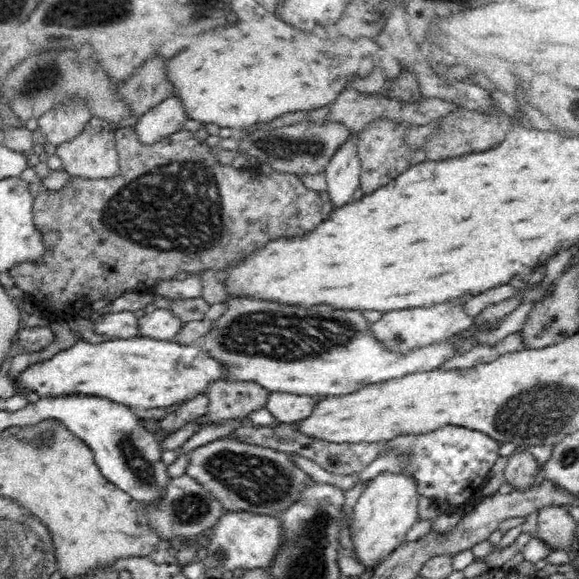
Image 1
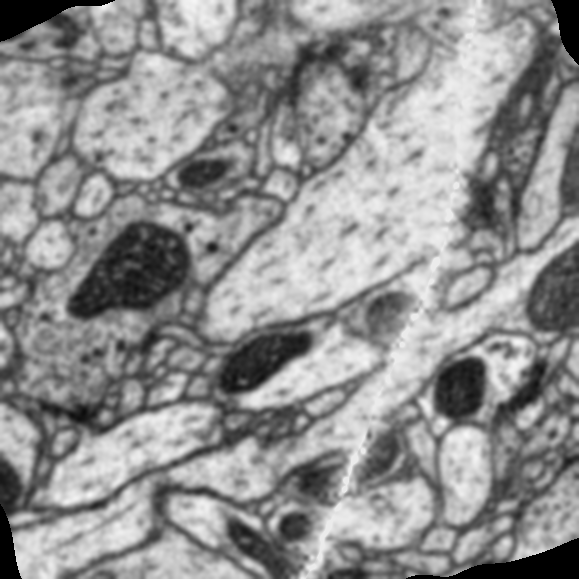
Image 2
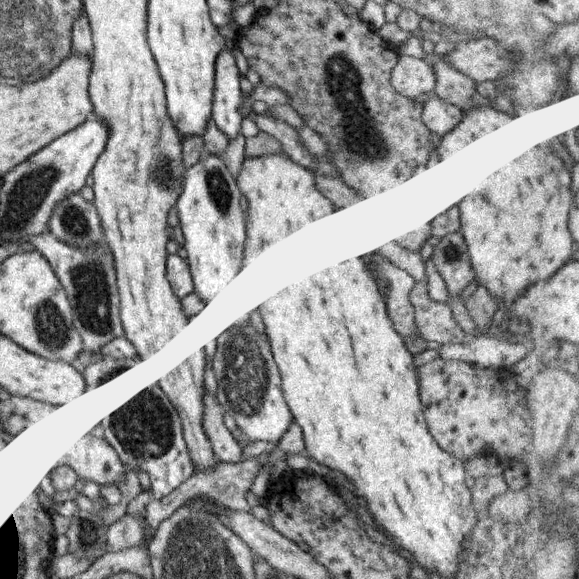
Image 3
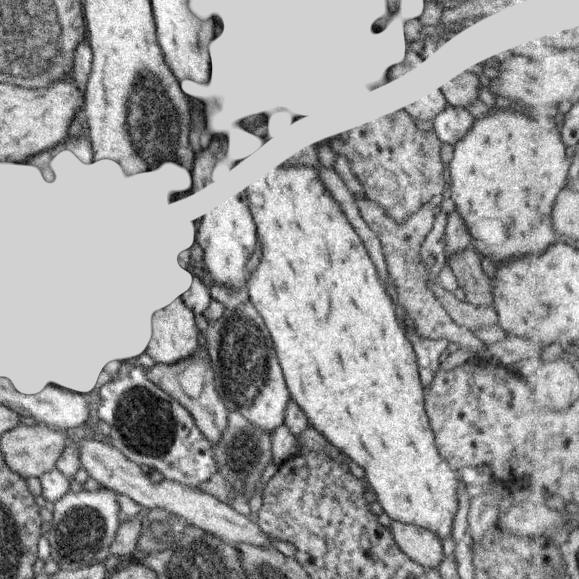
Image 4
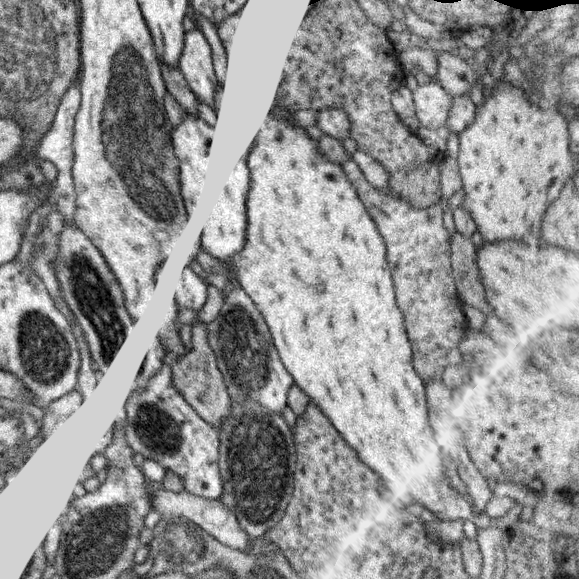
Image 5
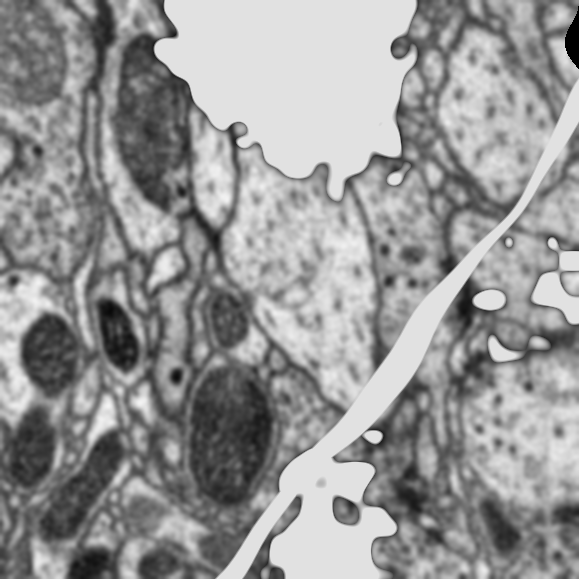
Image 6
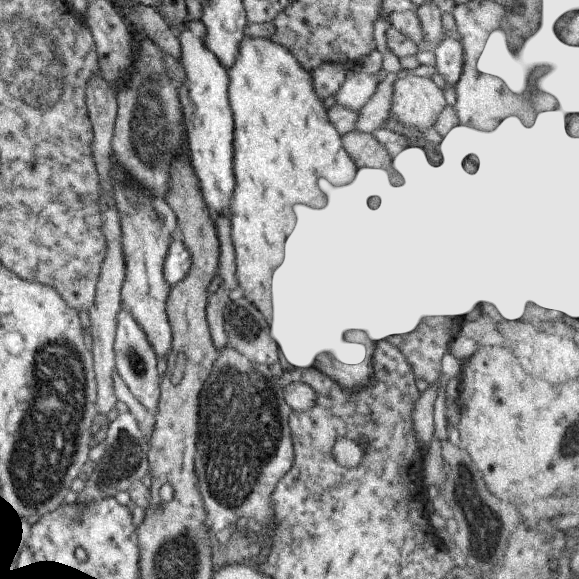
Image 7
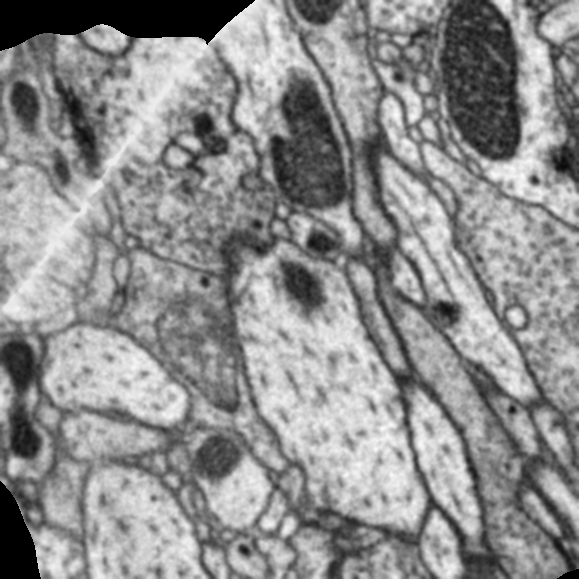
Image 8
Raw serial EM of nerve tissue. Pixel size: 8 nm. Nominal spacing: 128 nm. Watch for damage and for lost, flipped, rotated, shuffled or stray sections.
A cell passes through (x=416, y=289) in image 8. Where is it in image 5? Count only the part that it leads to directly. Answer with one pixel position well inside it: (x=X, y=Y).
(x=188, y=290)

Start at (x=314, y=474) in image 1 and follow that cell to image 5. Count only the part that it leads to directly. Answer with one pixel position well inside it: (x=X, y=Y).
(x=163, y=427)

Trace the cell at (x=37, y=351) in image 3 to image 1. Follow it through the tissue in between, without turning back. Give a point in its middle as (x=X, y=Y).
(x=241, y=540)

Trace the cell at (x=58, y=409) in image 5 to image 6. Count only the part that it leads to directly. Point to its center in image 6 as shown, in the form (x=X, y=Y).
(x=83, y=401)

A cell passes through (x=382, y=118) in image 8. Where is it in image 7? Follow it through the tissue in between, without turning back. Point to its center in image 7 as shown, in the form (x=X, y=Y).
(x=133, y=359)

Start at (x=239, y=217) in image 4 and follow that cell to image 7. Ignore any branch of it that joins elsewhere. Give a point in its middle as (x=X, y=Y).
(x=204, y=95)

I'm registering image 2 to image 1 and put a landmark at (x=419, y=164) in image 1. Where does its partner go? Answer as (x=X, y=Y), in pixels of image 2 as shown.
(x=358, y=132)

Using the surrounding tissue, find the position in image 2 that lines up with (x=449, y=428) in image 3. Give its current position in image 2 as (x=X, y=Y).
(x=359, y=110)

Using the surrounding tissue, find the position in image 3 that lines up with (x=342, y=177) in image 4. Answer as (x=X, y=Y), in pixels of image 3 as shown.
(x=325, y=148)

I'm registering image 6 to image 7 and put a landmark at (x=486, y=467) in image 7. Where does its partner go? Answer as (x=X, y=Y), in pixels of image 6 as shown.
(x=499, y=477)

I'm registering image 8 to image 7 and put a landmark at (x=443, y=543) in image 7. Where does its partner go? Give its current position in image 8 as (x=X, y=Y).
(x=62, y=100)

